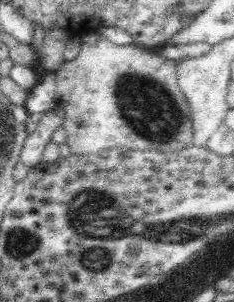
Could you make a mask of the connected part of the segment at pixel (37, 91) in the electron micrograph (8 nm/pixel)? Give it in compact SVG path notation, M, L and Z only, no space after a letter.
M55 70L41 76L40 80L30 87L24 101L28 114L45 113L47 110L55 107L57 77L58 71Z

